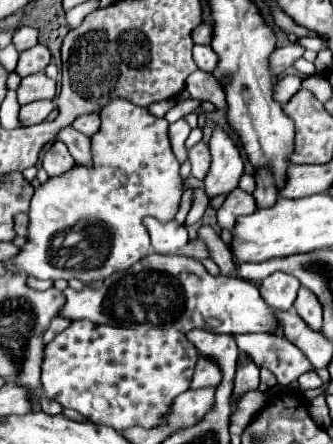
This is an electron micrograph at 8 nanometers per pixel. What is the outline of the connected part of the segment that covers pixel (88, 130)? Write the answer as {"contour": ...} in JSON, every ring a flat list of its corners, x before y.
{"contour":[[90,113,90,115,82,115,82,117,78,117,76,121,74,121,74,125,72,125,76,131,80,131,80,133,84,133,84,135,88,135,88,137,92,137,98,129,100,129,100,115,96,115,96,113]]}

